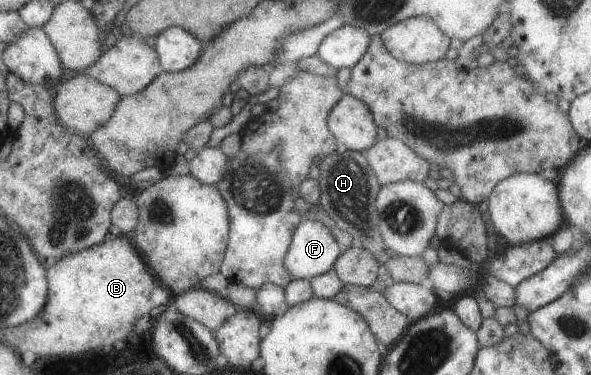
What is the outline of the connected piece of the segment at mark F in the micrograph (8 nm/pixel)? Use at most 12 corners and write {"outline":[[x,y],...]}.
{"outline":[[305,220],[285,268],[293,280],[327,277],[343,254],[323,222]]}

